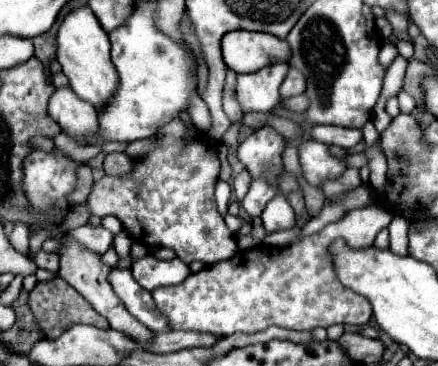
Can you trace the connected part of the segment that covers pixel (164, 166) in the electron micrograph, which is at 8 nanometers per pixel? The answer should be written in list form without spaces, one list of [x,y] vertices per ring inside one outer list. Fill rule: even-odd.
[[[180,118],[172,120],[152,136],[156,140],[156,148],[142,156],[140,160],[134,162],[132,172],[124,176],[104,176],[98,180],[92,188],[92,194],[88,196],[88,204],[92,208],[94,216],[106,216],[112,214],[116,216],[124,230],[140,244],[144,246],[168,246],[174,248],[178,258],[186,264],[198,260],[202,264],[216,264],[220,260],[228,260],[238,252],[238,242],[236,234],[228,232],[228,226],[224,218],[216,210],[216,200],[214,200],[214,188],[218,184],[220,176],[220,160],[212,148],[212,144],[204,144],[202,138],[188,138],[186,136],[186,126]]]

